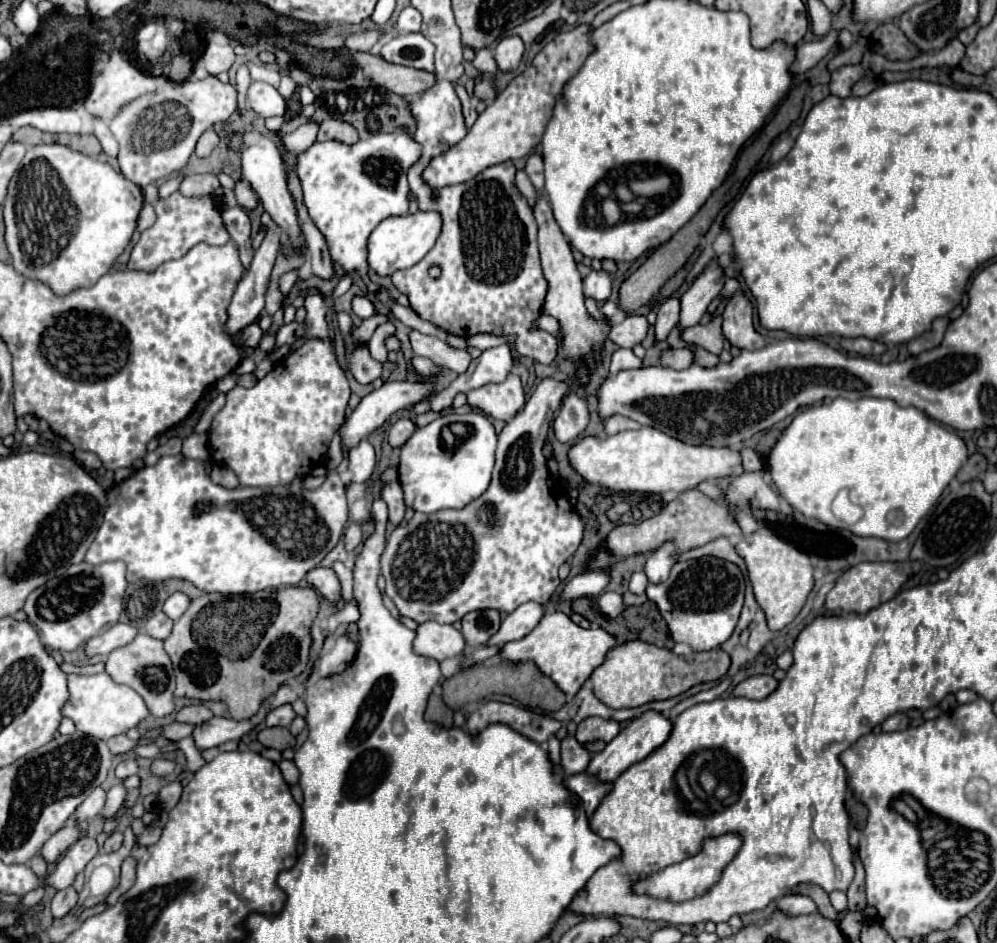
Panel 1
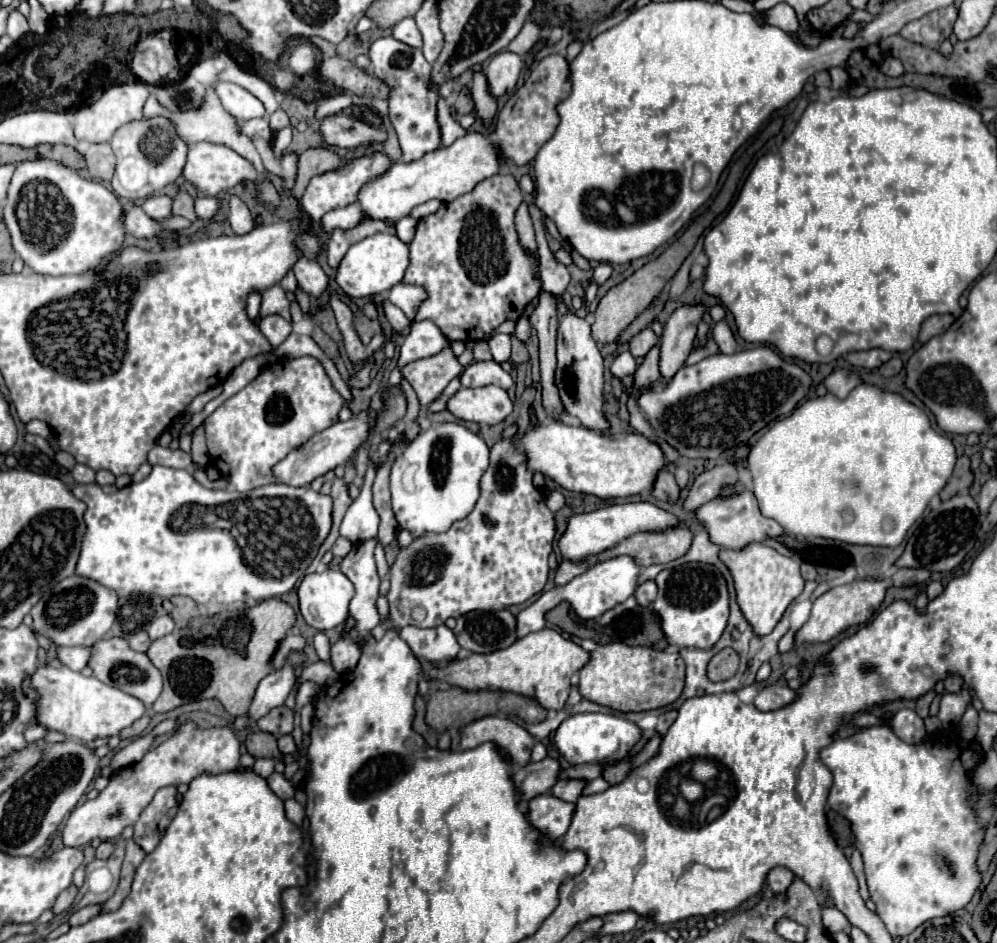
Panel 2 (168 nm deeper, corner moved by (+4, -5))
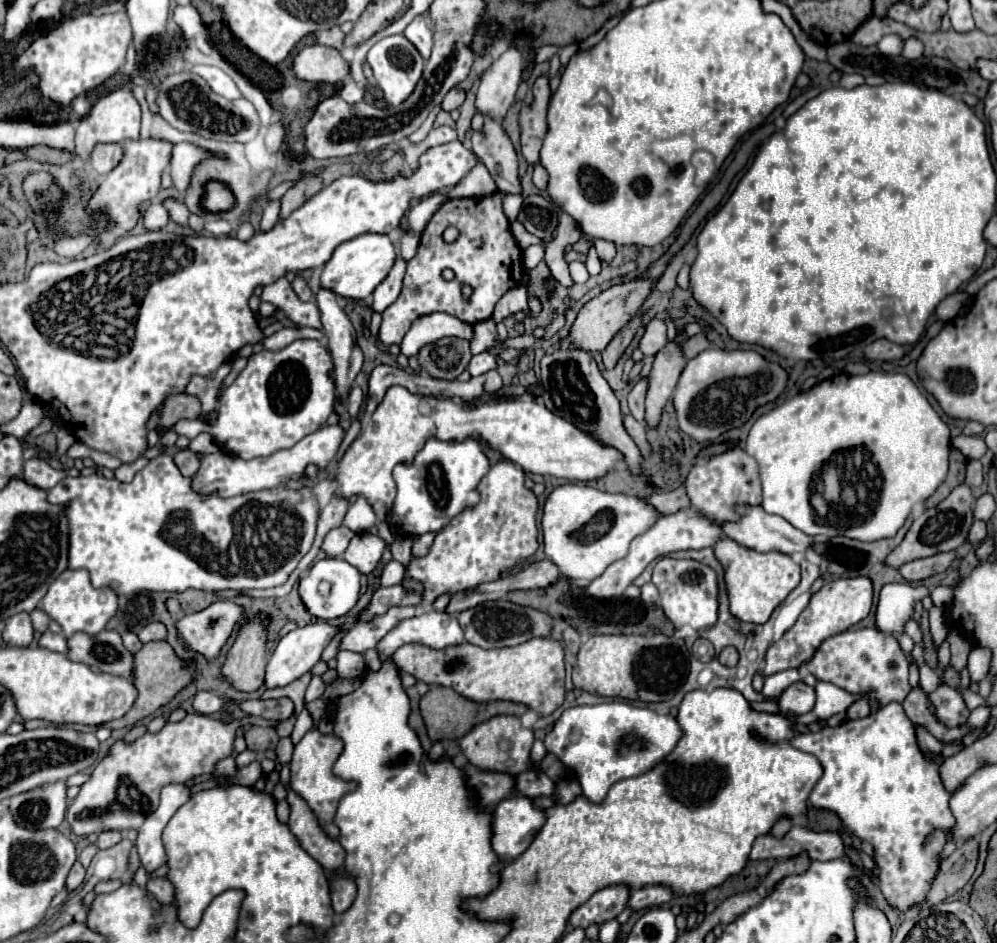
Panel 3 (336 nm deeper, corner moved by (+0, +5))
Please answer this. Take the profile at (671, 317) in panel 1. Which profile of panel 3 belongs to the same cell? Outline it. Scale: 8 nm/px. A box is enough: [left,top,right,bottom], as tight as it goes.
[628,378,648,422]

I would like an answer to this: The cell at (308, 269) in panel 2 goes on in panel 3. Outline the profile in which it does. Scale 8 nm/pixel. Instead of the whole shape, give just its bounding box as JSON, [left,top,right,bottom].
[316,286,362,398]

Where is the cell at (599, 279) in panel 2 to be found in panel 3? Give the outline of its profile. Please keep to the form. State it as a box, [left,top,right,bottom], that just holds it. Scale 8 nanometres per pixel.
[594,240,616,264]

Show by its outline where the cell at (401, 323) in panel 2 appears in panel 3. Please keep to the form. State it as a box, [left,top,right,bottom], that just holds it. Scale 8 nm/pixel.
[372,258,406,312]

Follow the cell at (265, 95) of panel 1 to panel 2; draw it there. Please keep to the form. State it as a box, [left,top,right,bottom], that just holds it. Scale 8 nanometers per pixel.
[214,82,264,120]

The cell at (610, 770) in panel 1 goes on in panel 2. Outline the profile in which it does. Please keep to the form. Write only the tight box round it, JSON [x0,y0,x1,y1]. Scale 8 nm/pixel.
[550,780,586,802]

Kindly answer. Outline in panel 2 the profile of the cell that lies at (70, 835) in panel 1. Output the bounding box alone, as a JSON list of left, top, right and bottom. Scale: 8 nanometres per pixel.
[62,722,240,848]

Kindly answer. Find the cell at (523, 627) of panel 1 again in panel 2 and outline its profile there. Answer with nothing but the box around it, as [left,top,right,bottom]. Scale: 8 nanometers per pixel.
[518,556,640,638]

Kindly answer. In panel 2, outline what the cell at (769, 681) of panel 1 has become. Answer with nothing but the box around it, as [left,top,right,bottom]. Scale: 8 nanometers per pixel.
[754,684,798,712]

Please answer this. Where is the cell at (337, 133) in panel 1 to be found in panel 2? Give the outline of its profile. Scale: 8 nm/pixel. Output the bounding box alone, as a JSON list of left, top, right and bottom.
[292,148,340,200]

